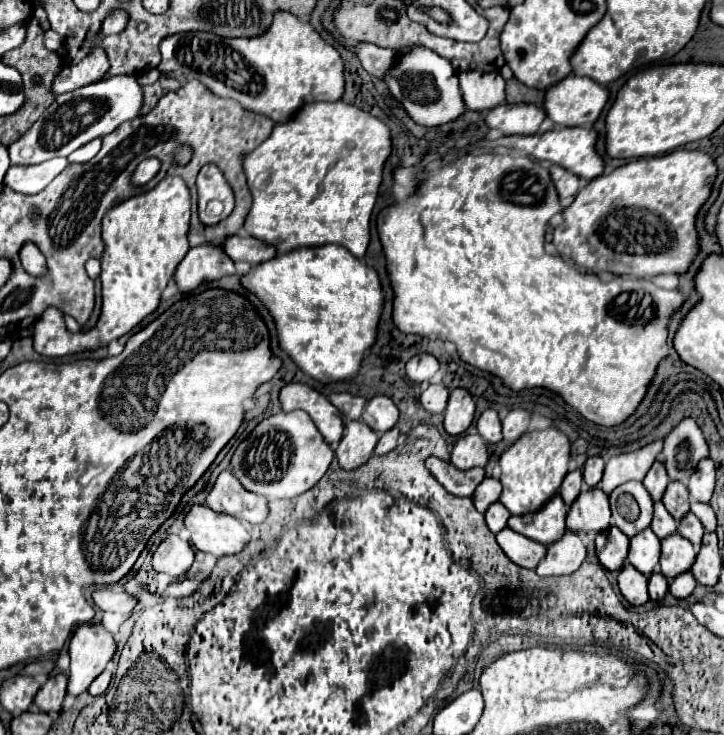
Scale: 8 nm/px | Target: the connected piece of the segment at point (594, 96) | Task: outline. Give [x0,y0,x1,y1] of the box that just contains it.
[545,74,609,126]

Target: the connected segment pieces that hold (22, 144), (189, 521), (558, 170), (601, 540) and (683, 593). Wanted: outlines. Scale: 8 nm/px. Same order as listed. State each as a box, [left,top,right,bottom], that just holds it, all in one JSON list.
[[9,76,143,166],[183,504,249,558],[551,164,579,208],[595,526,629,570],[669,572,697,598]]

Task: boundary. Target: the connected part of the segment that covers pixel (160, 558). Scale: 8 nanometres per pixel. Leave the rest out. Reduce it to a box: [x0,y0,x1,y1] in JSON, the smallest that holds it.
[153,534,195,578]

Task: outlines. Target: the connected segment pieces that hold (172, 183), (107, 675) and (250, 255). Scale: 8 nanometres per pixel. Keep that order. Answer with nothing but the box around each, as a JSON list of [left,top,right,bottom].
[[35,176,191,358],[89,670,111,696],[221,234,277,264]]

